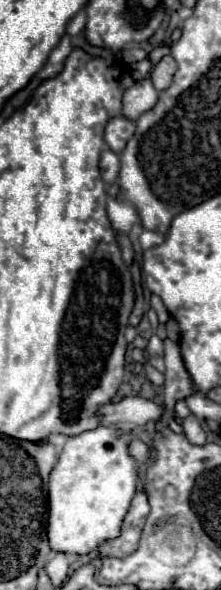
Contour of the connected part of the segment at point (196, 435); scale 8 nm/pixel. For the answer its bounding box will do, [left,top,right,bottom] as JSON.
[181,415,205,445]

